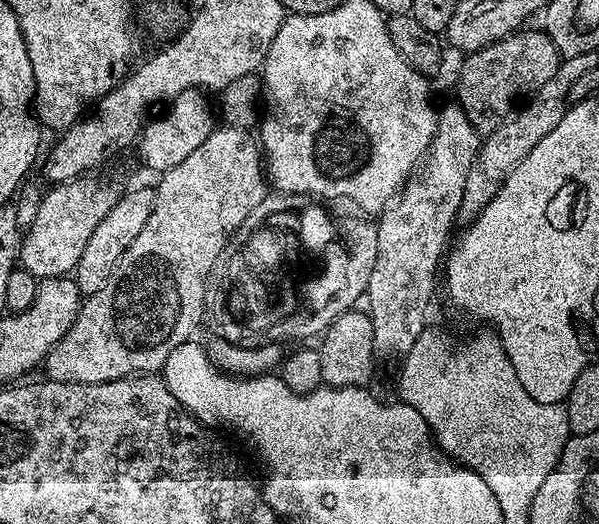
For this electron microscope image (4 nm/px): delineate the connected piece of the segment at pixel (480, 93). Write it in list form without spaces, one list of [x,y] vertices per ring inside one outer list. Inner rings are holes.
[[[516,30],[511,35],[462,57],[457,103],[480,134],[492,132],[498,124],[502,124],[508,113],[516,107],[515,99],[523,91],[526,93],[528,90],[539,88],[549,82],[553,74],[557,74],[561,59],[557,46],[543,30],[527,31]]]

